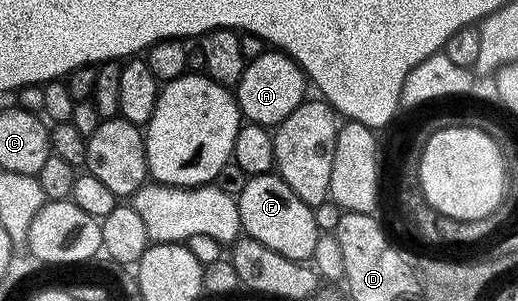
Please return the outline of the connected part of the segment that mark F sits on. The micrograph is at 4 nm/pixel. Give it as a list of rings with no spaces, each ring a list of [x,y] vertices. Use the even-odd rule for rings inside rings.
[[[273,173],[248,178],[243,194],[241,228],[244,236],[253,237],[287,259],[304,263],[312,258],[319,234],[311,206],[303,203],[303,199],[299,199],[299,195],[295,195],[295,191],[287,187],[285,180]]]

